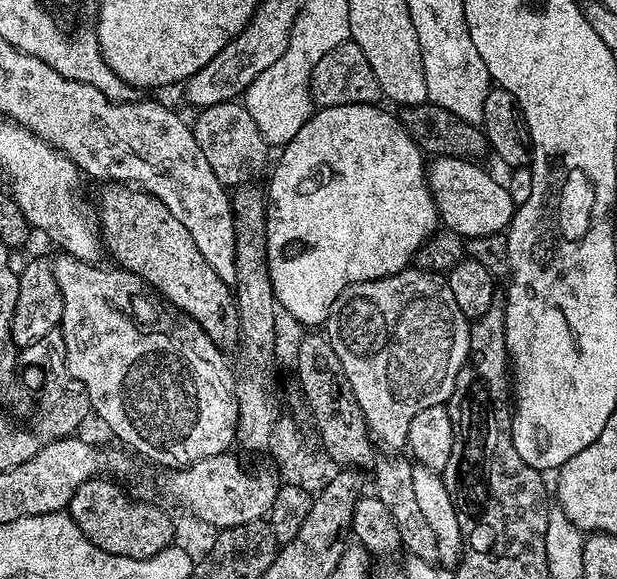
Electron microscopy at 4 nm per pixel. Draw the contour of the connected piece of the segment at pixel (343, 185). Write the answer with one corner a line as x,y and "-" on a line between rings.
337,104
336,106
324,106
312,113
310,120
289,140
285,152
279,158
279,170
272,169
271,183
265,186
266,215
273,218
273,222
267,222
267,248
268,251
275,247
275,226
283,238
285,254
289,272
293,278
293,286
272,286
275,299
281,307
282,313
291,318
297,318
303,328
319,328
324,325
341,292
349,288
355,282
368,282
385,276
393,276
397,272
408,269
415,261
415,253
423,247
425,240
430,238
436,230
440,229
439,213
435,207
435,198
427,183
427,166
425,155
419,149
419,145
409,136
409,132
402,129
398,121
391,122
391,114
387,110
379,110
375,114
376,107
372,104

